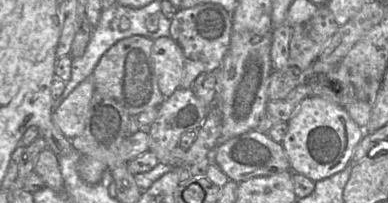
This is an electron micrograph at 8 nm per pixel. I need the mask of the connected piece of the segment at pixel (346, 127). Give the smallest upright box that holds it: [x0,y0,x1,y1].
[281,96,365,182]

